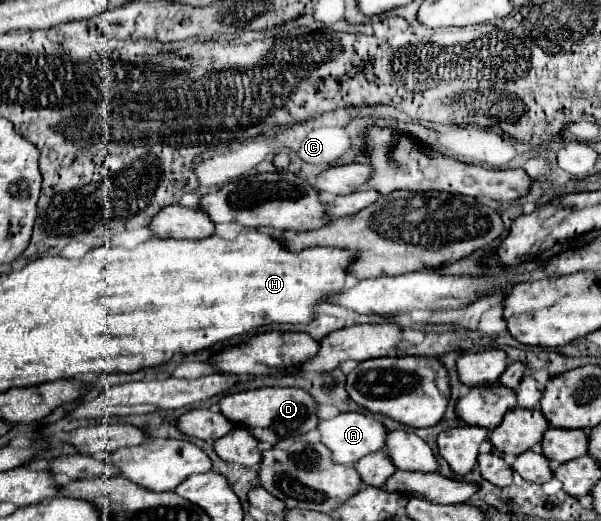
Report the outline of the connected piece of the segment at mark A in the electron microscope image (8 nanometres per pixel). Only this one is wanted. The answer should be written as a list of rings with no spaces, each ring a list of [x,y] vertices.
[[[341,413],[317,427],[321,443],[333,453],[333,461],[355,465],[361,457],[375,453],[387,443],[387,427],[363,413]]]

